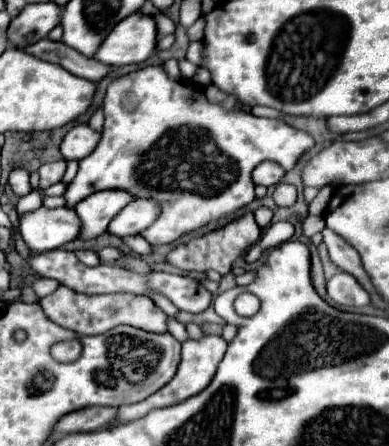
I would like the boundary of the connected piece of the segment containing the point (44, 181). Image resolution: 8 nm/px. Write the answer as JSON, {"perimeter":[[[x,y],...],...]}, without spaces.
{"perimeter":[[[66,160],[48,162],[48,164],[40,166],[40,170],[38,170],[38,174],[40,174],[40,190],[46,190],[50,184],[60,182],[64,172],[66,172]]]}

